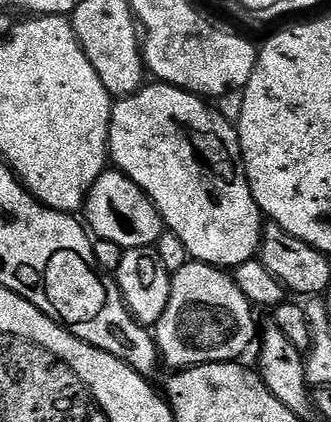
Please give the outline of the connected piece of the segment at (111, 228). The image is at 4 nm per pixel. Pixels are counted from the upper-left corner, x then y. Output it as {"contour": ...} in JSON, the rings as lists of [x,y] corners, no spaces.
{"contour":[[[116,169],[102,171],[89,190],[83,208],[83,219],[97,239],[115,241],[115,245],[122,249],[154,246],[163,230],[161,214],[153,201],[147,198],[143,189],[139,189],[139,185],[135,185],[135,181],[131,181],[131,177]]]}

